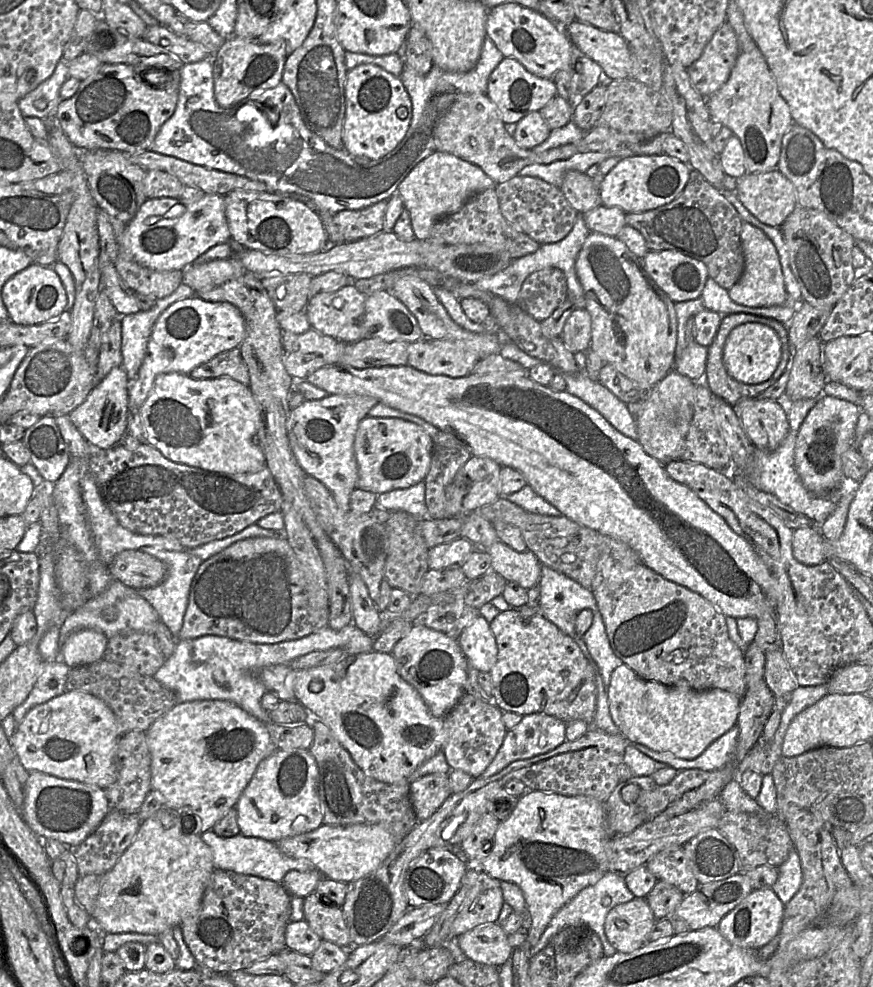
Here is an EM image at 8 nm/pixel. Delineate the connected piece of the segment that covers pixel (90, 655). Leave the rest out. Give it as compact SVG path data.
M93 629L71 634L61 648L62 662L70 668L80 667L103 659L108 638Z

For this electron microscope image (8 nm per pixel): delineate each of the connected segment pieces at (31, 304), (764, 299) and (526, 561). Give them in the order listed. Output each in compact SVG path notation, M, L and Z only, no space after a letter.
M32 263L3 285L2 301L12 322L31 326L58 318L66 310L68 300L64 286L53 267Z
M742 222L740 239L744 253L744 270L740 279L728 289L729 297L734 302L749 307L771 307L783 304L788 298L788 293L774 244L761 229L747 222Z
M497 541L483 549L491 558L492 570L506 581L530 589L537 587L542 564L531 551L518 552Z

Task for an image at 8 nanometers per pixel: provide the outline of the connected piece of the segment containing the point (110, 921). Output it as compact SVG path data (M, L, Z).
M166 806L140 822L132 843L117 863L101 877L100 890L92 915L98 928L113 934L135 932L159 935L180 926L187 916L198 910L214 871L212 853L200 835L188 834L182 827L181 814Z

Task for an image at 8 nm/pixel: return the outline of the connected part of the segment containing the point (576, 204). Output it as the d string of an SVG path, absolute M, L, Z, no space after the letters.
M570 170L565 173L560 190L578 213L585 214L601 205L599 192L586 173Z

